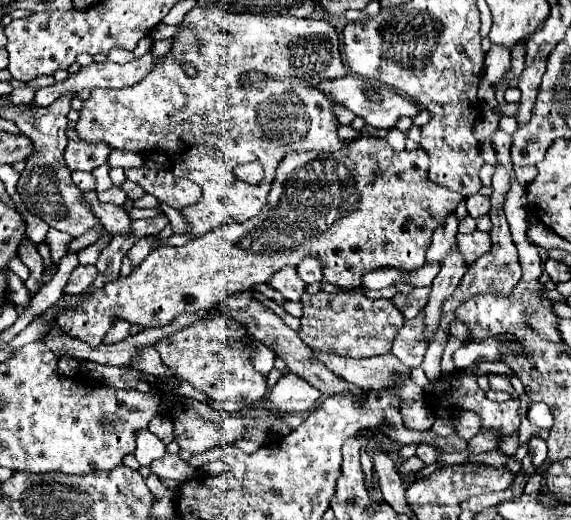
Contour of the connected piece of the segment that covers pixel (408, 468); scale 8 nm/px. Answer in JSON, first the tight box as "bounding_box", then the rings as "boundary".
{"bounding_box":[398,457,424,477],"boundary":[[[410,457],[410,459],[406,459],[402,465],[398,465],[398,473],[400,473],[400,477],[404,477],[406,473],[412,473],[412,471],[418,471],[420,467],[424,467],[424,463],[418,459],[418,457]]]}

